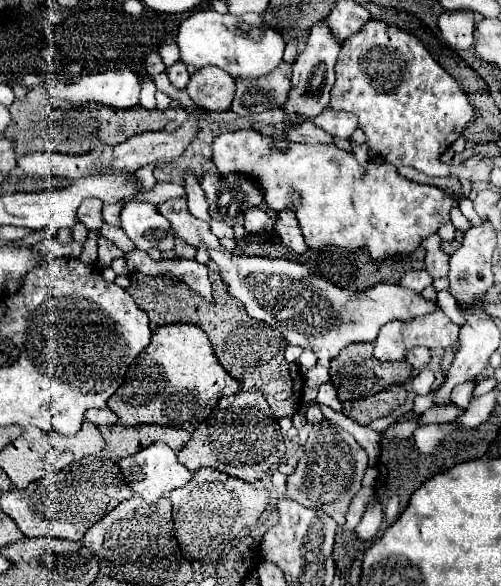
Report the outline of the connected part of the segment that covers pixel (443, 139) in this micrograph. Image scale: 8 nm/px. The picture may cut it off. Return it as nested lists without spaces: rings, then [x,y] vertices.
[[[370,20],[342,44],[336,60],[336,82],[330,94],[330,106],[334,110],[346,110],[358,116],[358,128],[366,134],[370,154],[380,154],[394,166],[412,166],[430,178],[450,176],[450,168],[440,162],[440,154],[462,134],[474,116],[462,86],[430,56],[424,44],[416,36],[380,20]]]

